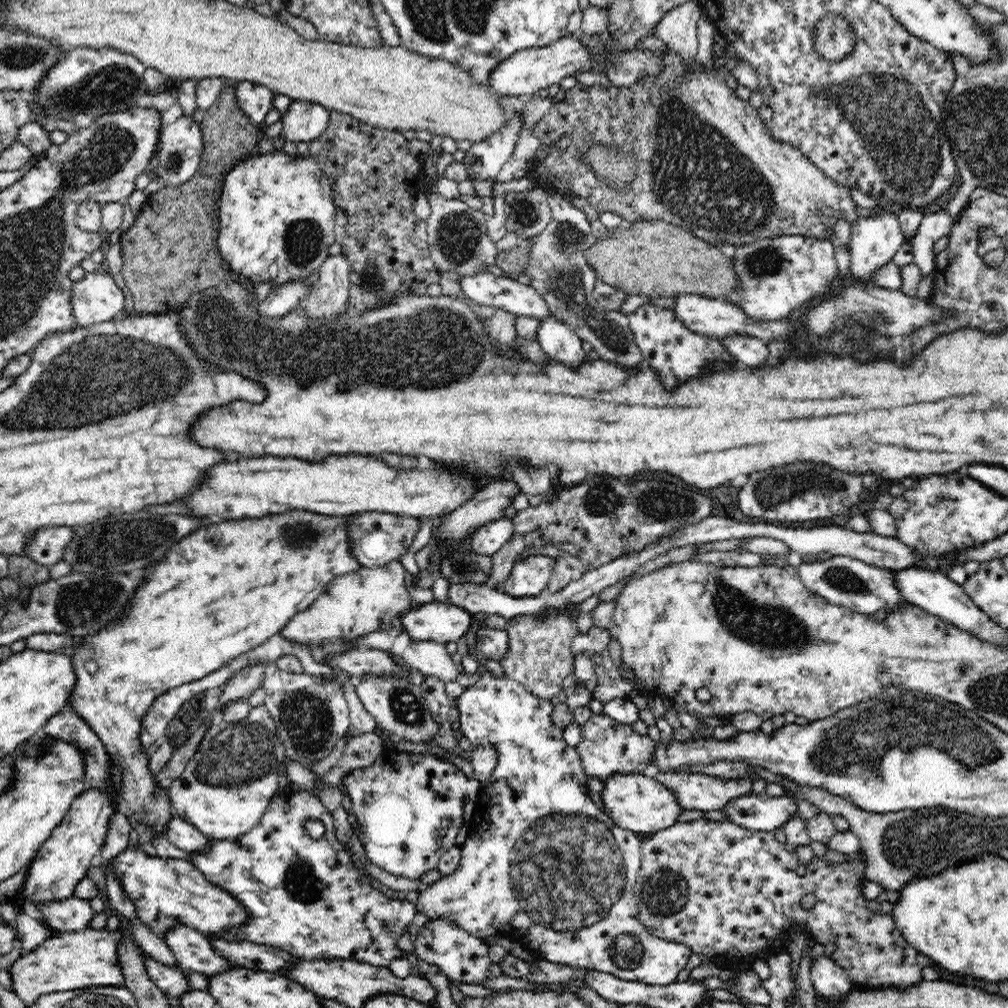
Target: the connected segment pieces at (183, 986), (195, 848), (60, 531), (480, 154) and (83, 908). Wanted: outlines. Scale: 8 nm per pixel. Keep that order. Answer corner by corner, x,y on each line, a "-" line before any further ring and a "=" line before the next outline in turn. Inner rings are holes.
146,954
142,955
150,980
160,990
180,998
186,991
192,989
183,973
184,969
177,966
166,966
=
178,815
170,817
170,820
165,835
174,846
189,852
189,854
202,852
208,848
210,839
204,836
194,825
=
46,527
44,529
38,529
37,533
33,534
33,540
29,542
29,545
25,546
25,552
23,556
28,556
47,567
51,567
56,564
63,557
65,548
70,541
74,541
73,530
70,527
=
512,115
508,122
486,140
472,143
470,150
464,154
466,173
473,180
495,180
502,167
512,157
522,128
520,115
=
74,896
58,901
42,902
42,906
36,906
36,910
56,933
88,929
90,918
96,914
89,901

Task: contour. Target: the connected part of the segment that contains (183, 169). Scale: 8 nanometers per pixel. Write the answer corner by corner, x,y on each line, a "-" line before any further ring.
182,116
161,130
158,166
154,172
164,186
186,184
198,172
203,152
200,125
192,116

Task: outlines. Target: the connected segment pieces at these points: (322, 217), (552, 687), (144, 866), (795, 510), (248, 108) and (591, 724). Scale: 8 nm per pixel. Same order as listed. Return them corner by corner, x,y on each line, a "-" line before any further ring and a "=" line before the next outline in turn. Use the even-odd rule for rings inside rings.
282,149
252,157
232,168
224,180
220,196
220,234
218,250
230,268
255,285
273,286
272,292
286,282
304,282
327,259
328,248
336,241
337,206
331,184
314,158
290,159
=
576,608
572,611
558,611
556,616
520,615
507,619
508,654
501,665
504,676
519,682
526,692
550,701
558,696
562,681
570,676
573,666
571,644
580,632
576,623
=
131,847
117,854
109,866
135,905
138,919
156,934
168,933
176,925
186,925
205,935
216,935
216,932
245,925
249,920
242,903
210,882
189,860
150,856
140,848
=
792,464
766,472
756,472
740,490
738,502
742,514
765,522
806,522
818,518
832,518
858,502
863,492
862,478
832,470
818,464
=
250,81
238,82
235,86
235,99
241,111
254,125
264,120
272,106
274,92
264,85
257,85
=
594,713
581,727
581,741
575,748
585,774
605,781
614,774
647,774
654,762
656,742
648,735
638,735
630,724
621,723
609,716

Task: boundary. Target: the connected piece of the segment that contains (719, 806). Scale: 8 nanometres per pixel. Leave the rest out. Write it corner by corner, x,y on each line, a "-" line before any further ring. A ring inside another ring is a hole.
676,770
657,772
652,776
677,795
677,802
686,810
724,810
730,801
748,796
753,778
718,778
708,774
687,774

